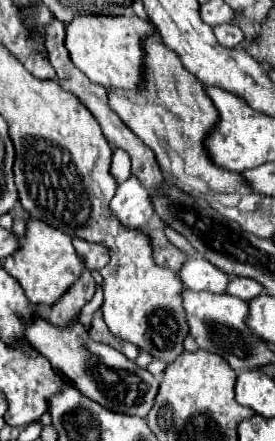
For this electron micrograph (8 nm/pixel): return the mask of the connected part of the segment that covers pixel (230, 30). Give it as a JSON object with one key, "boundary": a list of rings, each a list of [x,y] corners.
{"boundary":[[[225,23],[225,25],[217,25],[213,29],[219,45],[223,47],[235,47],[239,45],[245,37],[243,37],[243,31],[237,27],[237,25],[231,25],[231,23]]]}

